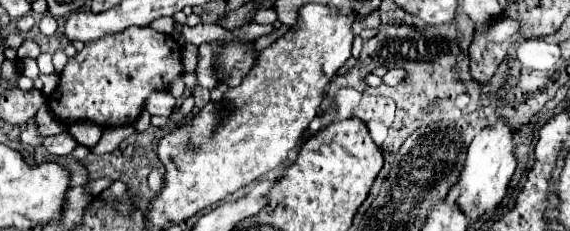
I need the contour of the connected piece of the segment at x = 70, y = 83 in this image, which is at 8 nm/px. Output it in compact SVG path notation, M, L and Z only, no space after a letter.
M129 27L123 33L111 33L107 37L101 37L99 41L85 43L85 47L75 57L69 59L67 67L61 73L59 89L57 93L49 95L47 105L53 117L63 121L65 125L77 123L77 121L91 121L101 127L133 125L143 109L145 99L153 91L169 89L171 81L177 79L181 73L183 73L181 47L173 37L157 33L151 27Z

